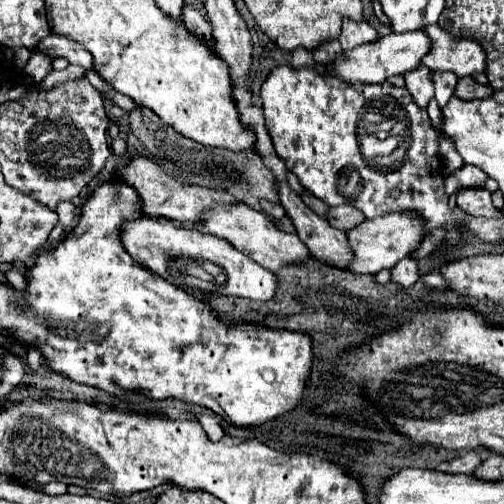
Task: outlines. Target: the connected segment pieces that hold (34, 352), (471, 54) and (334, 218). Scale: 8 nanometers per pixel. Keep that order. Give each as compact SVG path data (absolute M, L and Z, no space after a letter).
M30 348L28 354L26 354L26 366L32 370L32 372L38 372L40 366L42 366L42 356L38 352L38 348Z
M438 24L424 26L422 32L432 40L428 54L422 62L434 72L454 72L458 78L472 76L476 72L484 72L486 54L482 46L474 40L456 38L450 32L442 30Z
M336 206L336 208L330 208L330 210L328 210L326 220L328 220L330 226L334 226L334 228L346 232L346 230L358 226L360 222L364 222L364 216L362 216L360 212L356 212L356 208Z

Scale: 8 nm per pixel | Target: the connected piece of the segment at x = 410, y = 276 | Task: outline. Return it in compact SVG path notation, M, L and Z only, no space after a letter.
M404 258L390 272L392 272L392 278L390 278L392 282L404 288L410 288L418 280L418 262L414 258Z

